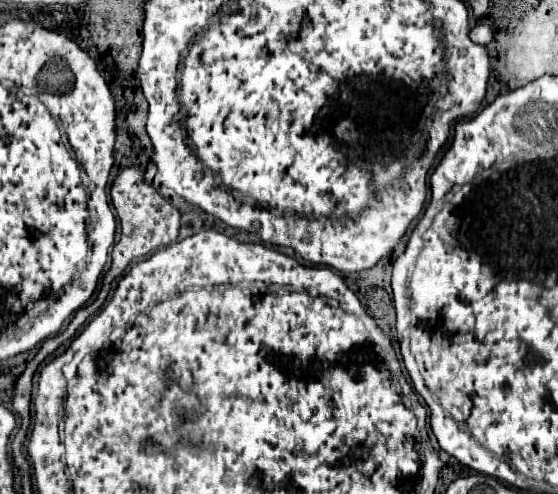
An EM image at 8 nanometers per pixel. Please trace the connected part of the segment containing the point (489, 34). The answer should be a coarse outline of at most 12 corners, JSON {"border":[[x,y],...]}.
{"border":[[479,23],[469,31],[473,43],[487,45],[493,29]]}

